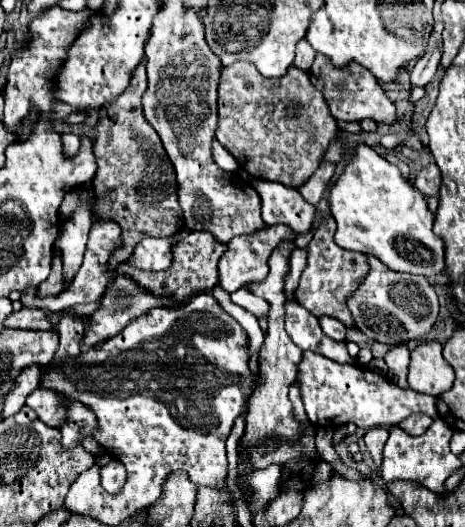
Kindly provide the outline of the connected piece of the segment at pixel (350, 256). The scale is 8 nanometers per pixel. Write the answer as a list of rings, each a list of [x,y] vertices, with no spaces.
[[[332,217],[324,219],[320,223],[320,227],[316,229],[316,233],[308,245],[308,265],[302,271],[294,297],[300,305],[304,305],[316,317],[322,317],[322,315],[338,317],[346,327],[354,327],[354,319],[352,319],[350,311],[346,309],[346,299],[356,289],[358,281],[368,273],[366,255],[338,247],[334,243],[334,233],[336,233],[336,225],[334,225]]]

